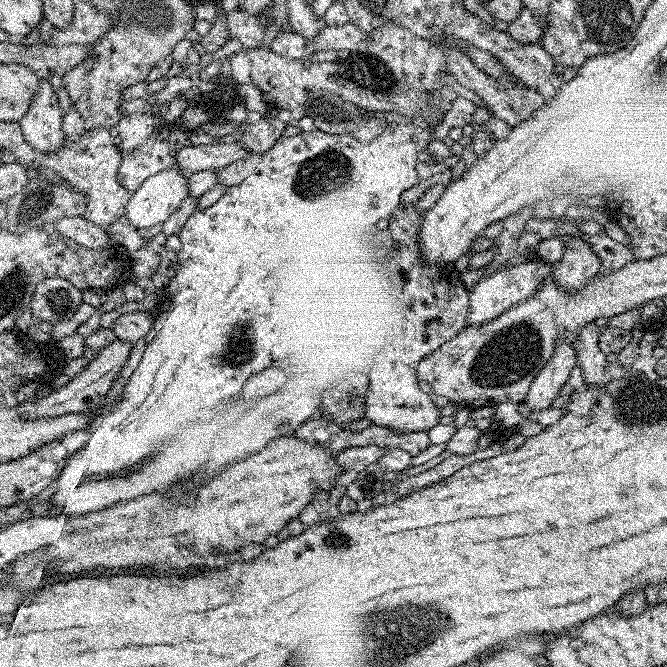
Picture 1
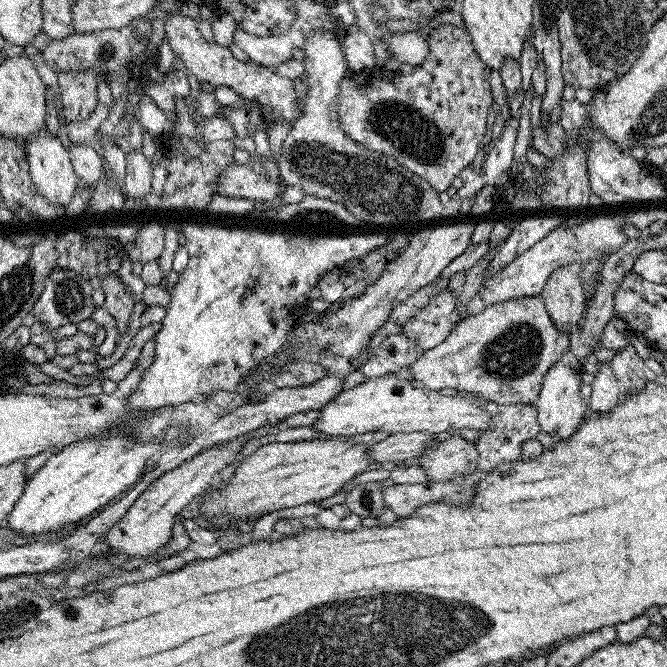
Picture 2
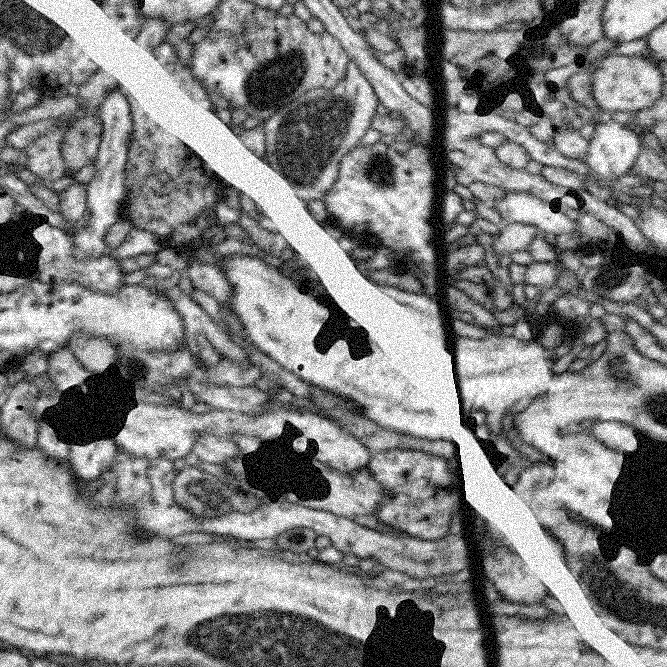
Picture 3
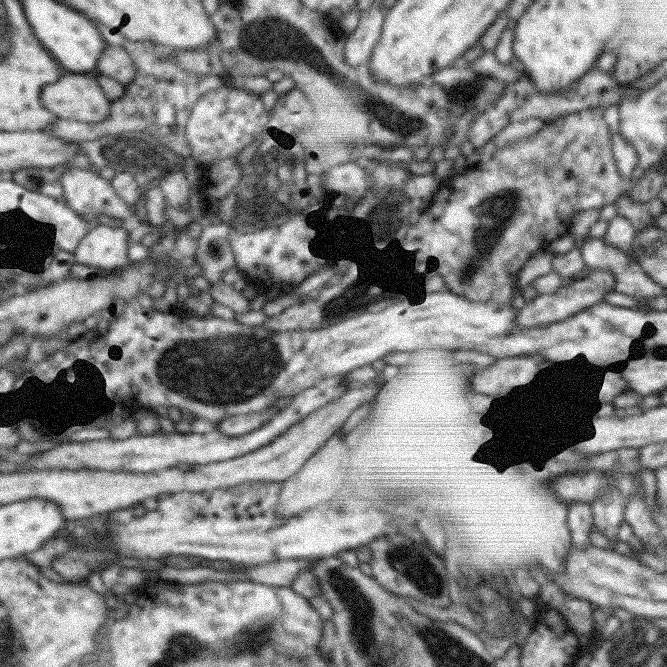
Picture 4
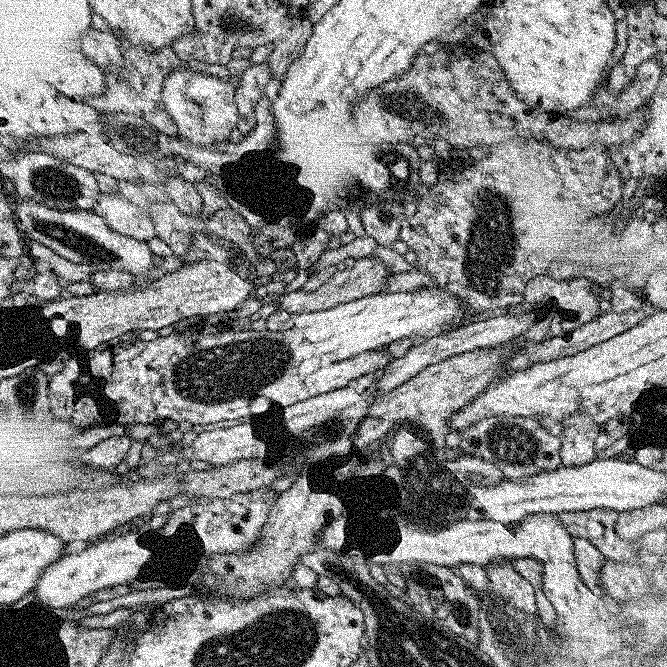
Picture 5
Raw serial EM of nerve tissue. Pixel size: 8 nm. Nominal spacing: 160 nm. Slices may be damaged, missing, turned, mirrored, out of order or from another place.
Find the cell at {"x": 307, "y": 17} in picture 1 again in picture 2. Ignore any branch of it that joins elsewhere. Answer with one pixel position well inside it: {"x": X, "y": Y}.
{"x": 374, "y": 187}

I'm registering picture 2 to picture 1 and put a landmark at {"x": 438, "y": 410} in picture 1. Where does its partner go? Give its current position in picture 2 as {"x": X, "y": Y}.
{"x": 437, "y": 407}

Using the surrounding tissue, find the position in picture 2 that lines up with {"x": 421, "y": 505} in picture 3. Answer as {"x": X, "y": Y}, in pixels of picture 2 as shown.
{"x": 245, "y": 482}

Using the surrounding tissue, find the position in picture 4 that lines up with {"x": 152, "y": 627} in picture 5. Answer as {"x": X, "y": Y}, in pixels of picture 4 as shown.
{"x": 130, "y": 609}

